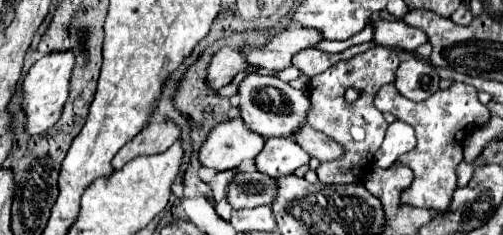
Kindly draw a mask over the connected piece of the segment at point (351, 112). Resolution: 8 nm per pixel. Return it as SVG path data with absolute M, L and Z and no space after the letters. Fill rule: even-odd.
M375 47L367 53L359 53L351 57L351 61L341 61L339 65L331 65L327 71L315 75L309 81L307 93L311 101L311 111L307 113L307 123L335 139L343 147L343 157L337 161L325 161L317 167L317 177L321 183L363 183L363 173L371 169L375 151L381 147L387 121L383 113L373 105L375 93L395 81L395 69L399 67L399 55L389 47ZM347 89L359 89L359 99L353 103L345 101Z

